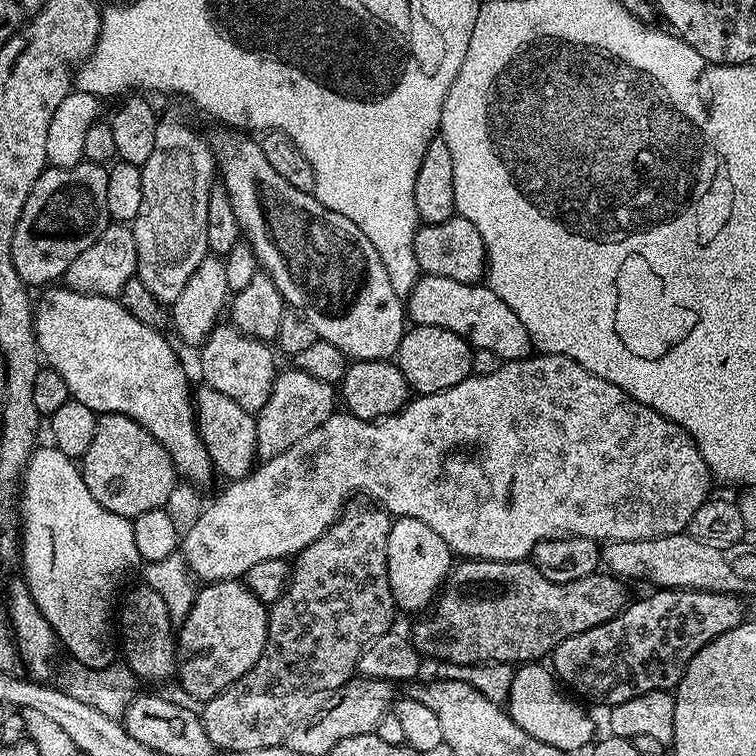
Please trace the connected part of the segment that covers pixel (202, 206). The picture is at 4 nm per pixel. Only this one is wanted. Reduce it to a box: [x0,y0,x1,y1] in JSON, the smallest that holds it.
[130,119,214,306]

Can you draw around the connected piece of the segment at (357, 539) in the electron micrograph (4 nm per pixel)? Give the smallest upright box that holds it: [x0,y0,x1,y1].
[202,502,398,754]

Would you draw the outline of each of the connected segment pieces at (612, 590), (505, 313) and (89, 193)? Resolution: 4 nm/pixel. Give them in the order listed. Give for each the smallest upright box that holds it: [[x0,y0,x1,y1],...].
[[410,559,630,666],[406,275,533,362],[12,162,110,286]]

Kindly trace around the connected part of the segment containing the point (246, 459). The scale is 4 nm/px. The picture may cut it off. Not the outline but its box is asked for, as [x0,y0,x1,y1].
[194,386,257,481]

